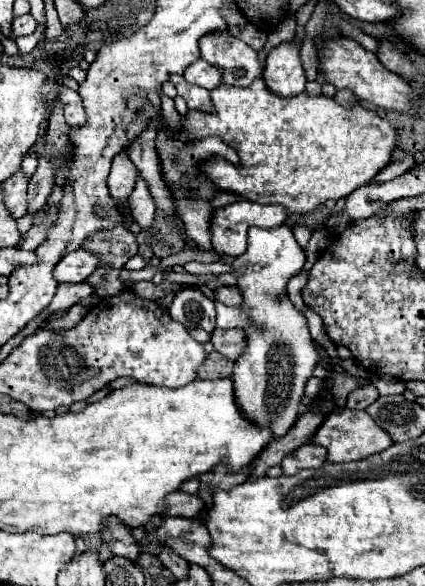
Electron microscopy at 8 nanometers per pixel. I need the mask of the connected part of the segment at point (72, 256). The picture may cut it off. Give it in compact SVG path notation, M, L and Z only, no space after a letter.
M77 249L67 253L53 269L53 277L59 283L83 283L101 265L101 257L89 253L87 249Z

